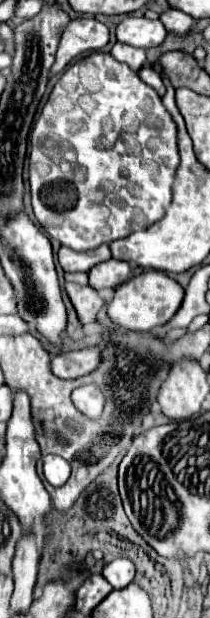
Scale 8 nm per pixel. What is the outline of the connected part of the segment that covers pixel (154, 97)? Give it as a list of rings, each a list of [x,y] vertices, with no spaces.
[[[93,52],[77,62],[73,62],[65,74],[55,84],[53,92],[49,94],[47,104],[43,106],[33,130],[31,130],[31,156],[29,156],[29,184],[31,184],[31,200],[33,200],[33,212],[39,224],[45,228],[45,232],[59,240],[63,246],[73,250],[93,250],[95,246],[109,244],[113,240],[119,240],[127,234],[139,232],[153,222],[159,222],[159,218],[165,216],[165,210],[171,204],[173,196],[173,180],[175,172],[179,168],[179,148],[177,148],[177,124],[173,122],[171,114],[161,102],[161,96],[147,86],[137,72],[133,72],[125,62],[115,60],[109,52]]]

